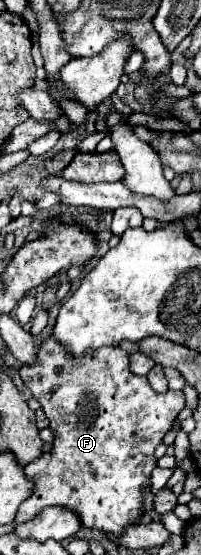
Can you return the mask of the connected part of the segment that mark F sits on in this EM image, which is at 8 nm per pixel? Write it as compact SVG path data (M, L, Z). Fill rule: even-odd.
M52 336L42 340L36 364L22 366L20 376L32 396L42 404L42 410L50 420L54 442L50 454L24 466L24 472L36 484L36 490L20 504L16 522L22 524L32 520L46 506L66 506L80 516L82 526L102 530L104 534L120 534L126 526L136 524L144 514L142 486L150 480L150 472L156 468L154 450L174 424L176 416L184 410L184 392L168 390L166 394L158 394L152 390L146 378L130 372L128 354L118 346L100 348L96 356L72 356L64 352L64 346L60 346L58 340L52 340Z

